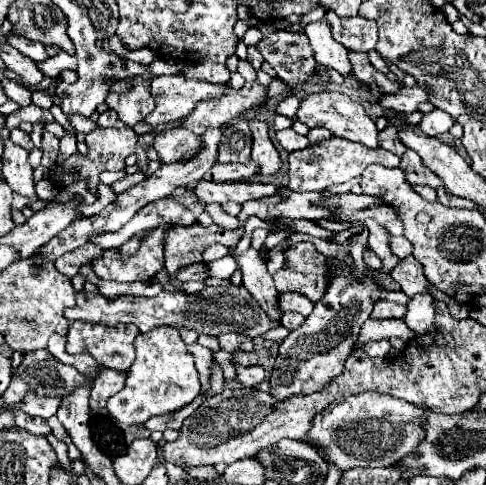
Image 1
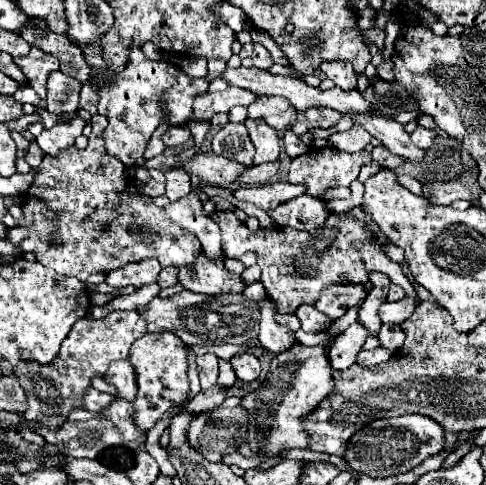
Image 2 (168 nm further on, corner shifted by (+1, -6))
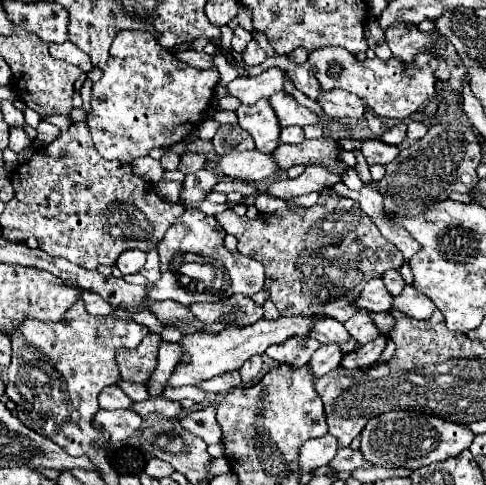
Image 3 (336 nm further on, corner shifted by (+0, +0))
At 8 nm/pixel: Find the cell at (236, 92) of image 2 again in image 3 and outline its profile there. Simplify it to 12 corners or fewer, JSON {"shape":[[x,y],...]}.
{"shape":[[271,67],[257,77],[237,77],[229,95],[243,105],[269,99],[285,83],[283,71]]}

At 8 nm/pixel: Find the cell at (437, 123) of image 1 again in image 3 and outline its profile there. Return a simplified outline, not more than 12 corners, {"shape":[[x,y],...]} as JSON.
{"shape":[[409,121],[407,139],[419,141],[427,127],[423,123]]}

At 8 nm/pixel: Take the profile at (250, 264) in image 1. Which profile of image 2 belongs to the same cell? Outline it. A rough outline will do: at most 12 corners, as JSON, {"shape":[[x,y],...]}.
{"shape":[[258,301],[258,341],[278,355],[296,343],[294,333],[276,323],[276,303]]}

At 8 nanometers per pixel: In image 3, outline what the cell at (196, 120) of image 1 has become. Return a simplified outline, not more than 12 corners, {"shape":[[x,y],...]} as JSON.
{"shape":[[279,91],[271,105],[281,127],[343,123],[339,117],[317,115]]}

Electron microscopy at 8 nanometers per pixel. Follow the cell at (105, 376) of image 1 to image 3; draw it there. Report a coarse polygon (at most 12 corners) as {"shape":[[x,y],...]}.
{"shape":[[147,333],[137,349],[121,349],[121,377],[145,383],[157,365],[161,335]]}

